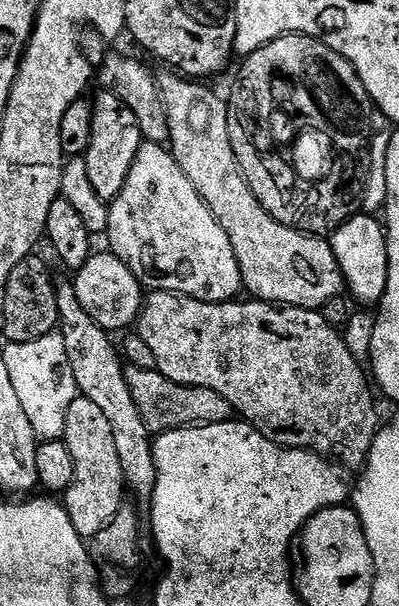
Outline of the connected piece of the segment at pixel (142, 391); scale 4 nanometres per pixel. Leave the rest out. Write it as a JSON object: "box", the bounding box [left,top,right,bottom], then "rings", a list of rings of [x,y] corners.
{"box":[124,367,234,435],"rings":[[[128,367],[125,368],[124,378],[130,387],[130,395],[134,395],[138,415],[142,415],[142,423],[146,423],[146,427],[154,435],[169,433],[175,429],[191,429],[194,425],[213,425],[233,420],[234,411],[230,403],[226,403],[226,399],[222,399],[218,391],[174,383],[155,369]]]}

